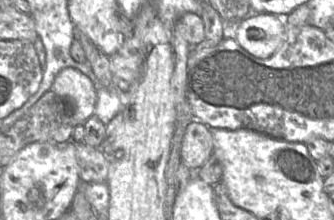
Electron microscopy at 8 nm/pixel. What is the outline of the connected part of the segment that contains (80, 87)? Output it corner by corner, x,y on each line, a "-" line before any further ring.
72,67
62,69
50,90
67,104
73,127
83,125
94,115
97,92
92,80
81,71

